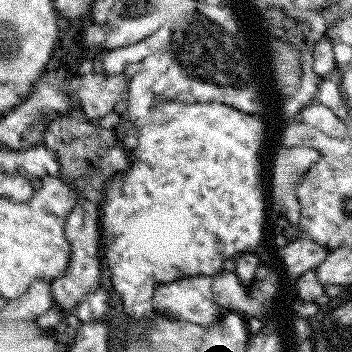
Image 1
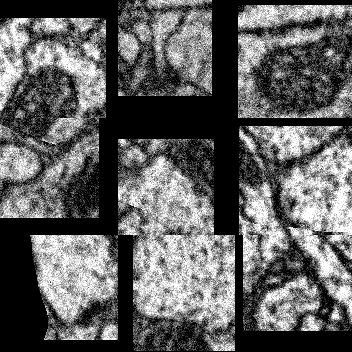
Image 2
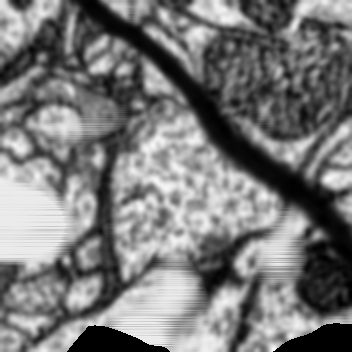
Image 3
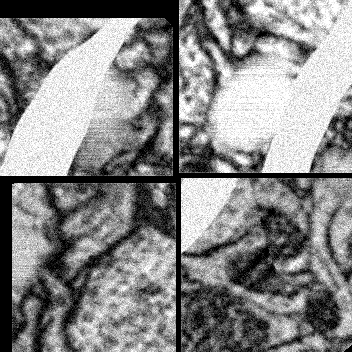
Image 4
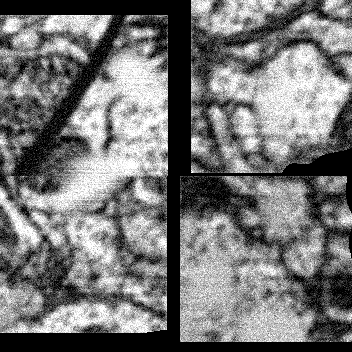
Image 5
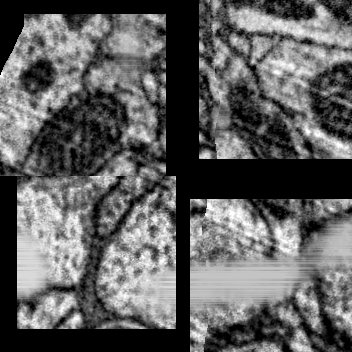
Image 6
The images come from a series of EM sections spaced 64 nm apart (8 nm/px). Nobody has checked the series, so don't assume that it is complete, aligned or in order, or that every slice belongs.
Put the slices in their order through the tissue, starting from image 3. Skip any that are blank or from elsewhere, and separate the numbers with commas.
3, 4, 1, 5, 6, 2

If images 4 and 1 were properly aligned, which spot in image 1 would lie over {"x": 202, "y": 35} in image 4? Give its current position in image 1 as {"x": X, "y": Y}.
{"x": 288, "y": 212}

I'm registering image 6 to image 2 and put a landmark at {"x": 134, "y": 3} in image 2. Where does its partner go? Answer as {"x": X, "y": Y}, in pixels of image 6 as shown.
{"x": 238, "y": 20}

